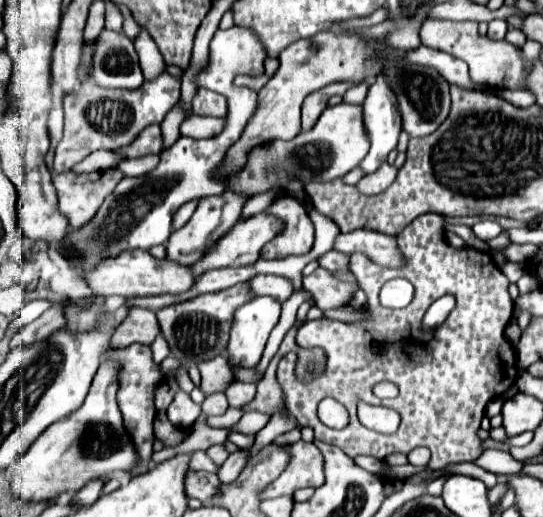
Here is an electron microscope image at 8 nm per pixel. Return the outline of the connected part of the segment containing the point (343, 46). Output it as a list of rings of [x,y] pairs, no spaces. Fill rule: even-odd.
[[[320,32],[306,40],[296,40],[288,48],[284,48],[278,56],[280,66],[270,76],[268,84],[258,92],[258,110],[248,122],[248,128],[240,136],[240,140],[228,150],[224,164],[220,166],[222,176],[228,176],[228,168],[232,168],[232,162],[240,164],[244,160],[244,148],[252,148],[252,144],[260,144],[260,140],[272,140],[272,136],[280,138],[292,138],[296,132],[300,132],[300,108],[308,94],[332,84],[332,82],[344,82],[344,80],[356,80],[362,82],[366,76],[376,76],[374,68],[380,68],[380,56],[384,54],[384,48],[376,48],[376,42],[362,44],[354,34],[350,32]]]

